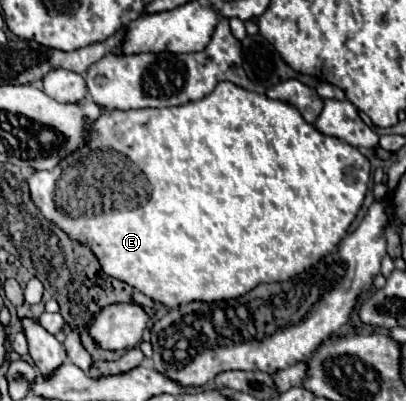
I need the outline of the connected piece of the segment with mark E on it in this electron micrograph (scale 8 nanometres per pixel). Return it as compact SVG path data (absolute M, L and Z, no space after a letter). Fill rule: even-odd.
M218 82L214 92L210 92L202 100L186 102L182 106L140 108L140 110L102 108L102 114L98 120L92 122L86 134L86 144L82 148L66 156L54 170L32 172L26 182L30 188L30 198L34 198L34 204L38 206L40 214L48 222L54 222L54 226L58 226L68 238L74 238L74 242L86 242L86 246L94 250L102 266L102 272L106 276L130 284L132 288L140 290L154 302L162 302L168 308L178 308L180 304L194 302L194 300L216 302L216 300L238 298L250 292L260 282L288 280L304 272L312 264L316 264L326 254L334 252L362 206L368 180L370 180L370 162L358 148L350 146L348 142L342 142L340 138L318 132L288 102L272 100L266 94L250 92L232 82ZM122 204L124 204L124 214L106 214L106 208L114 210L114 208L120 208Z

